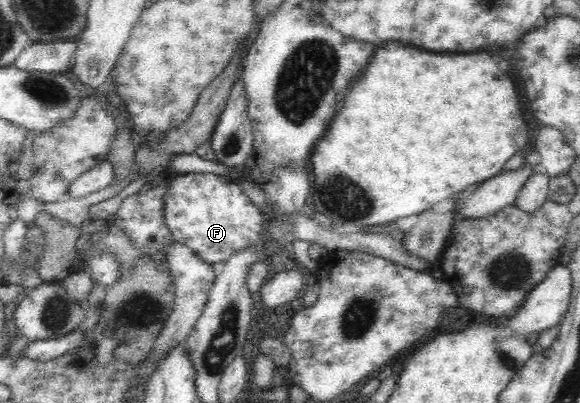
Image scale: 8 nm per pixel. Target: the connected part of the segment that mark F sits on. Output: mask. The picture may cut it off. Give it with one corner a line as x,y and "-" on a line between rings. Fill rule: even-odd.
186,173
171,179
163,197
164,221
176,242
185,244
193,253
208,264
225,263
233,254
253,247
263,238
266,211
256,207
250,198
240,190
237,180
228,175
214,173

